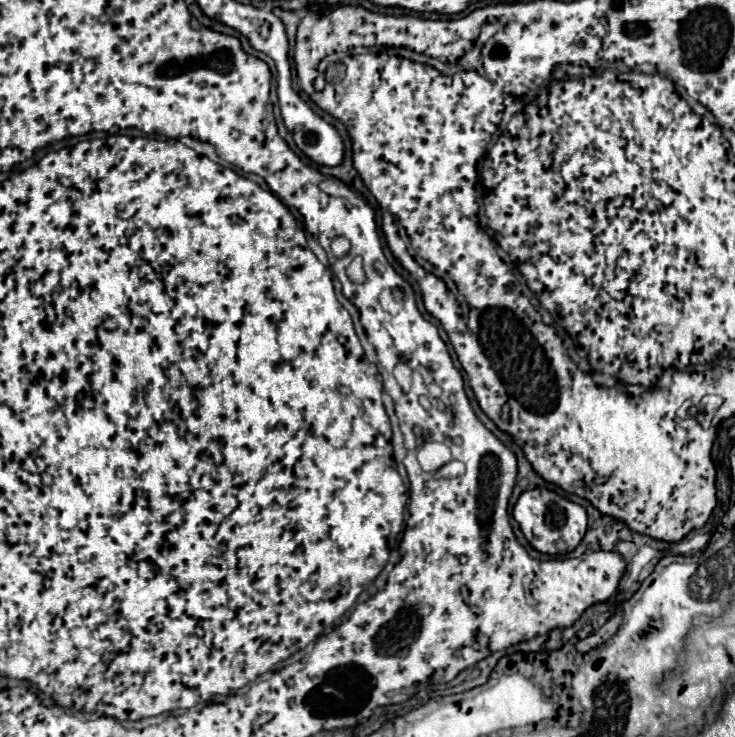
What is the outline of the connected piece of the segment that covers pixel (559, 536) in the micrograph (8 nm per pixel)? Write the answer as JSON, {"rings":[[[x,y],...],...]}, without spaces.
{"rings":[[[546,488],[526,490],[514,506],[514,518],[530,546],[552,556],[572,552],[586,534],[586,510],[580,504],[574,504]]]}

